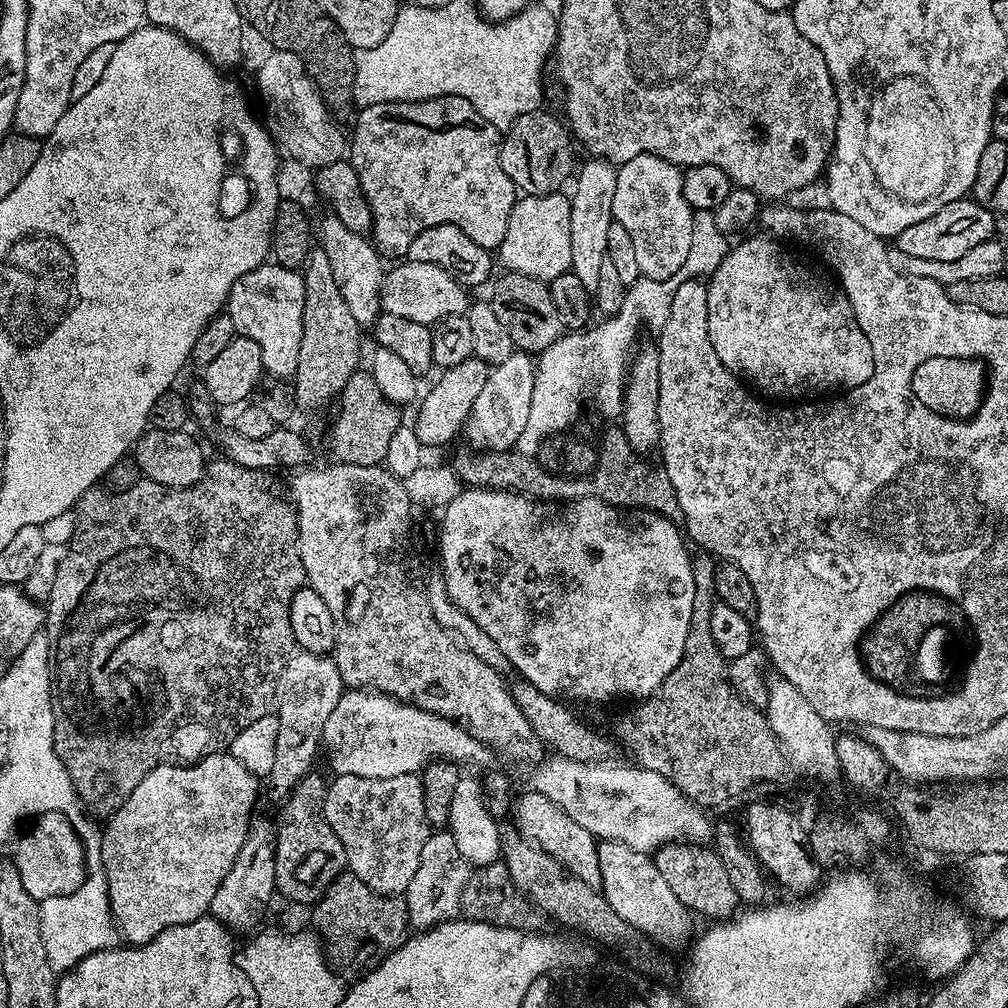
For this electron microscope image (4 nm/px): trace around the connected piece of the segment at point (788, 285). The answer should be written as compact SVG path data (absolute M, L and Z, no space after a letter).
M760 235L764 236L752 236L749 240L742 241L737 248L736 245L729 247L726 258L722 258L718 270L714 270L707 281L708 329L710 330L710 346L714 346L714 354L718 354L718 358L731 372L736 373L741 381L747 382L757 393L763 394L765 397L773 396L773 398L768 398L776 402L792 402L797 398L807 397L804 396L807 392L832 392L828 394L836 394L841 390L862 386L862 382L866 382L874 374L876 363L874 362L874 350L870 346L866 334L862 334L862 326L858 326L858 322L854 318L854 310L850 306L848 295L835 283L832 283L833 285L827 284L826 281L819 280L816 276L800 276L799 270L792 265L791 258L784 253L784 248L780 245L783 243L771 235Z

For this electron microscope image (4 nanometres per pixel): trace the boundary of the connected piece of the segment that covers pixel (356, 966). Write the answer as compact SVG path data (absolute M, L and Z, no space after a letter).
M347 870L326 889L323 898L316 901L311 912L313 924L311 927L314 929L315 935L322 941L322 951L328 963L340 974L345 974L344 972L363 974L376 968L399 944L404 943L410 932L408 911L400 896L378 894L374 890L370 890L370 886L366 886L366 882L362 882L362 878L358 878Z

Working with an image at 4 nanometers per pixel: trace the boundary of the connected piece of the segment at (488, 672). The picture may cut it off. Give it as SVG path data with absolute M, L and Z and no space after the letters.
M332 462L329 468L312 467L305 467L293 475L296 477L292 480L292 496L290 495L290 500L296 509L298 517L296 525L300 531L300 553L302 554L302 566L304 567L307 583L320 595L322 602L326 602L326 606L330 606L330 614L334 614L334 630L336 631L334 659L345 685L349 689L367 688L374 692L384 692L387 696L392 696L396 700L405 700L408 704L418 706L427 712L444 716L447 720L463 722L468 731L478 737L483 744L488 745L497 753L505 752L512 760L539 762L545 759L546 745L530 728L530 723L526 722L525 715L522 714L517 703L514 702L509 688L509 681L501 673L496 672L490 666L486 666L486 662L482 662L482 658L474 658L474 654L470 654L465 650L456 637L450 635L446 630L442 630L442 626L438 626L438 621L434 618L434 613L430 611L428 593L422 583L422 576L420 580L419 574L416 573L416 560L412 557L412 540L408 537L412 532L414 505L410 498L407 497L406 490L401 484L401 477L392 475L386 467L379 464L374 466L354 466L353 464Z

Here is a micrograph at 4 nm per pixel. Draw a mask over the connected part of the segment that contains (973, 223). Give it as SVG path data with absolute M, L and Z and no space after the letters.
M974 198L946 202L946 206L942 206L942 210L934 210L934 214L930 214L930 218L925 218L923 222L914 222L914 226L910 226L907 230L902 230L902 234L895 237L894 244L895 247L902 250L902 254L910 254L914 258L922 258L926 262L954 262L958 258L962 258L962 254L967 254L969 250L974 250L974 246L978 246L978 242L986 242L993 239L997 235L996 220L998 220L997 213L991 212Z

